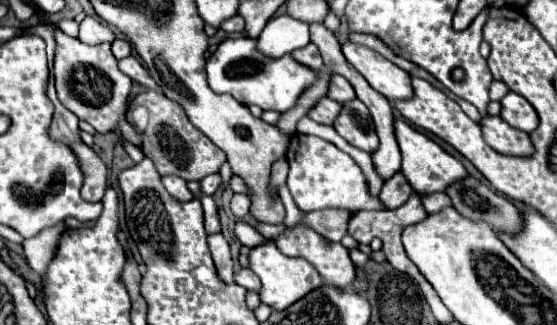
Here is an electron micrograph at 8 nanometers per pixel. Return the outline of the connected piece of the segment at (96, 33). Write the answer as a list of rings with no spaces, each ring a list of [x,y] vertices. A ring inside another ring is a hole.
[[[86,17],[80,23],[80,35],[78,39],[86,45],[100,45],[100,43],[112,43],[116,37],[110,31],[108,25],[102,25],[100,21],[96,21],[94,17]]]

